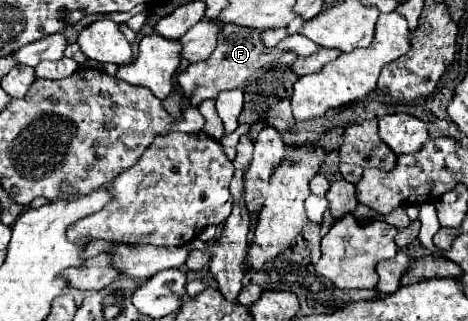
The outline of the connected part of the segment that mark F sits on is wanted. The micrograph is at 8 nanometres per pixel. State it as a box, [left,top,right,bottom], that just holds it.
[178,23,286,105]

